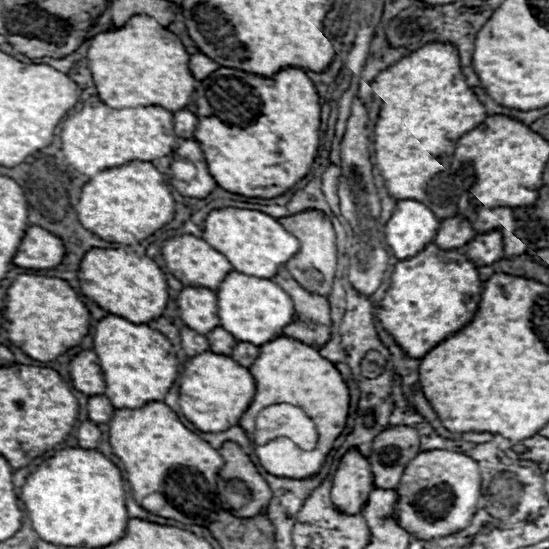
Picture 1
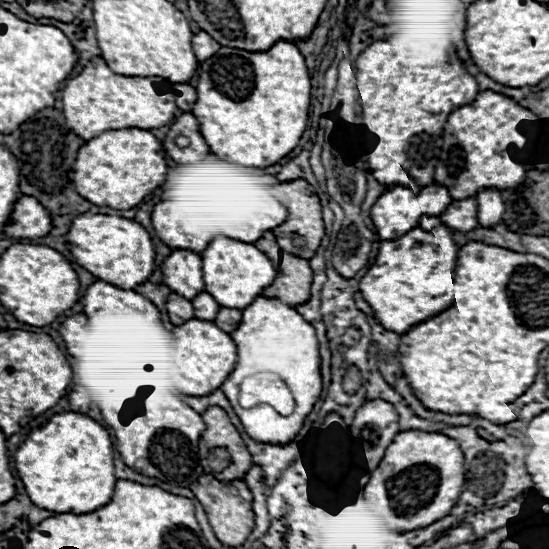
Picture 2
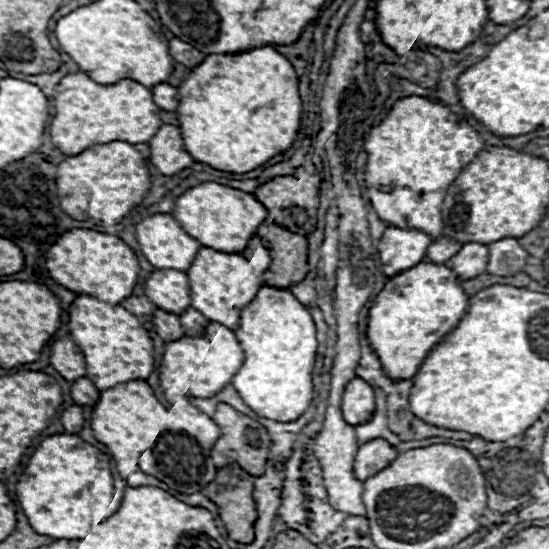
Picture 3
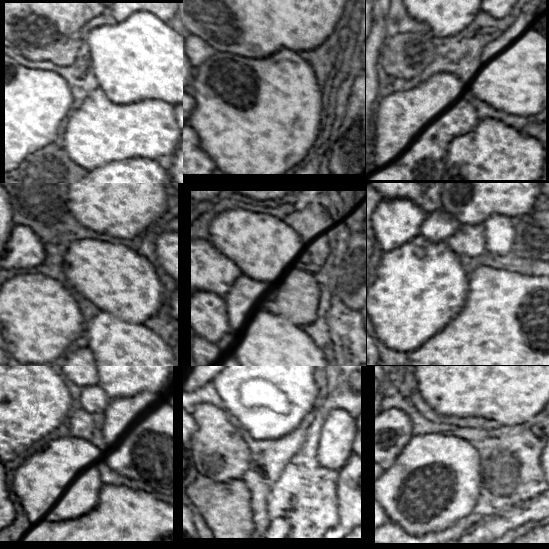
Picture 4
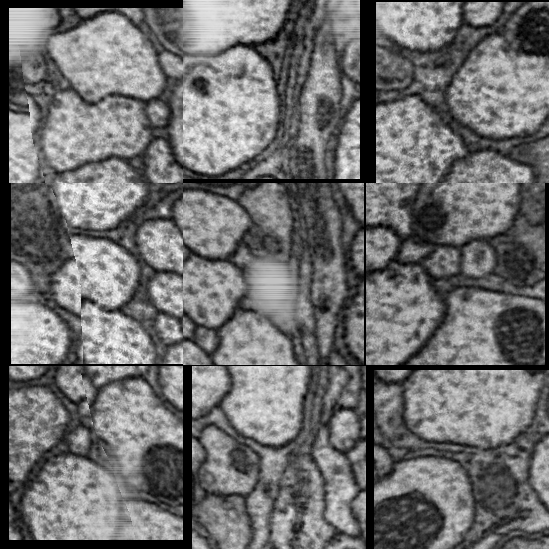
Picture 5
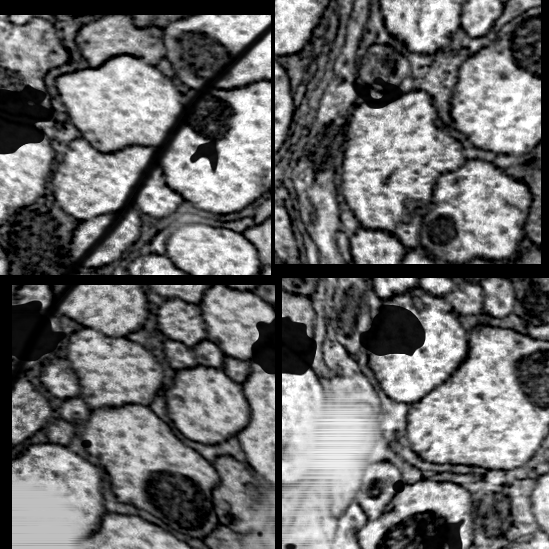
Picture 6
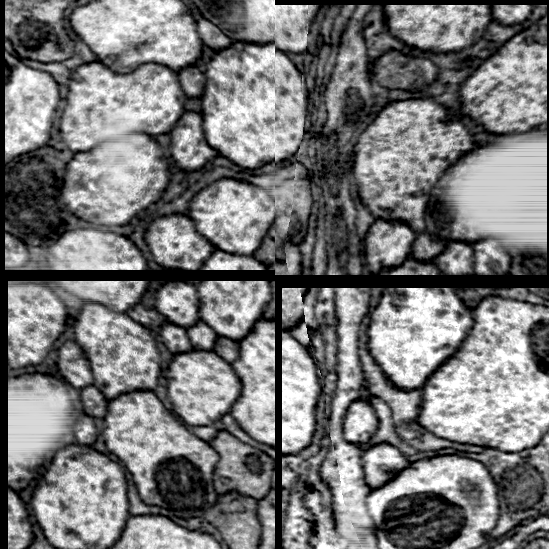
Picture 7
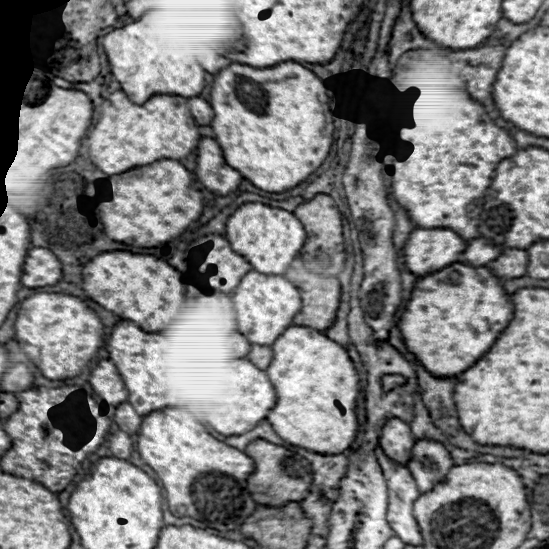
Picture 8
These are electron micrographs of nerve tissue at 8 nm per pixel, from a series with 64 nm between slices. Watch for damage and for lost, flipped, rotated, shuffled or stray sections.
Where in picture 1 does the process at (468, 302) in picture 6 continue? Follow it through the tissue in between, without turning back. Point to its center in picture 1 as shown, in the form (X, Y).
(487, 248)

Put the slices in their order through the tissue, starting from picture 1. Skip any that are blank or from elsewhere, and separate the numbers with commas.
1, 2, 4, 6, 8, 5, 7, 3

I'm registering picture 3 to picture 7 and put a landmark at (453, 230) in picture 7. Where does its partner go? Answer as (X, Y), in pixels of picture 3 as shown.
(472, 228)

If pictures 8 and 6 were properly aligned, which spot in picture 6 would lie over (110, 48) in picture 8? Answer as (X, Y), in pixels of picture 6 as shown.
(59, 89)

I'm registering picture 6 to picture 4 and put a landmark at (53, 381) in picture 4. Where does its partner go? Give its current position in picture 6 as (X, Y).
(32, 396)

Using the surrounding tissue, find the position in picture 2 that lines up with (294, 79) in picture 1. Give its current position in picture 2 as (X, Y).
(287, 56)

